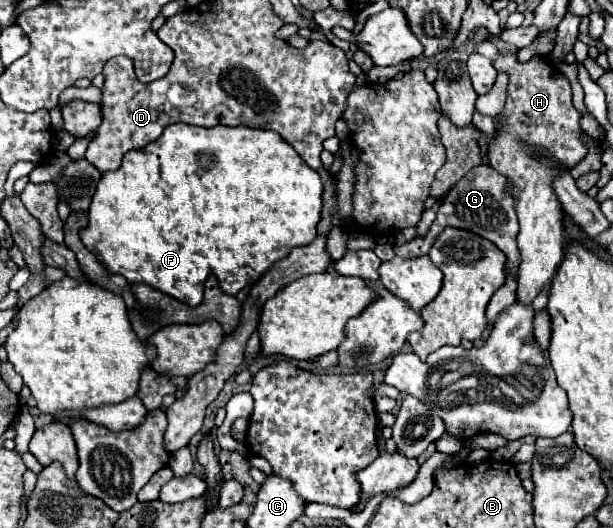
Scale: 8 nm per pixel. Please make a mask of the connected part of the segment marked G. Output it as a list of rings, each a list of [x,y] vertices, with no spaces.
[[[477,165],[473,167],[445,197],[443,203],[437,211],[437,217],[427,233],[425,239],[411,239],[403,245],[395,245],[393,251],[397,257],[401,259],[417,259],[429,253],[429,245],[431,241],[435,241],[435,237],[445,229],[445,227],[459,227],[459,229],[467,229],[473,231],[485,239],[489,239],[491,243],[495,243],[507,257],[505,261],[505,273],[513,275],[517,279],[517,271],[519,271],[519,263],[521,263],[521,255],[519,255],[519,247],[517,247],[517,233],[519,233],[519,223],[517,223],[517,215],[515,215],[515,207],[513,207],[513,193],[511,193],[511,183],[505,175],[501,175],[499,171],[495,171],[491,165]]]

